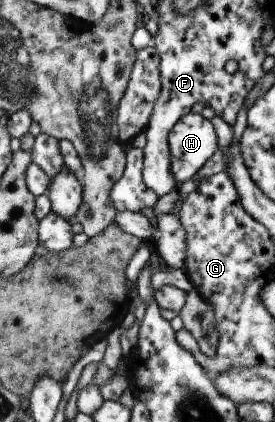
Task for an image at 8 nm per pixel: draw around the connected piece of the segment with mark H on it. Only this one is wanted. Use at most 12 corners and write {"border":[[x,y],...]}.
{"border":[[190,112],[170,134],[181,185],[217,150],[209,120]]}

